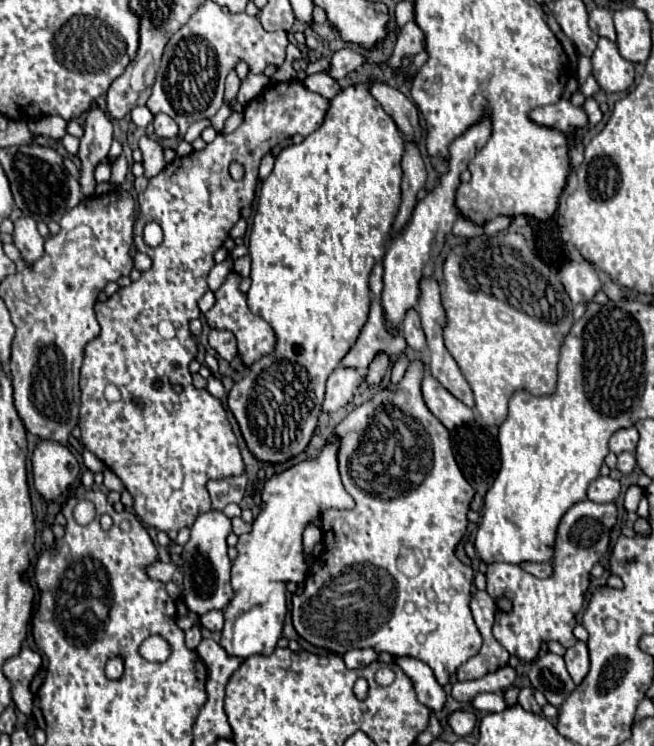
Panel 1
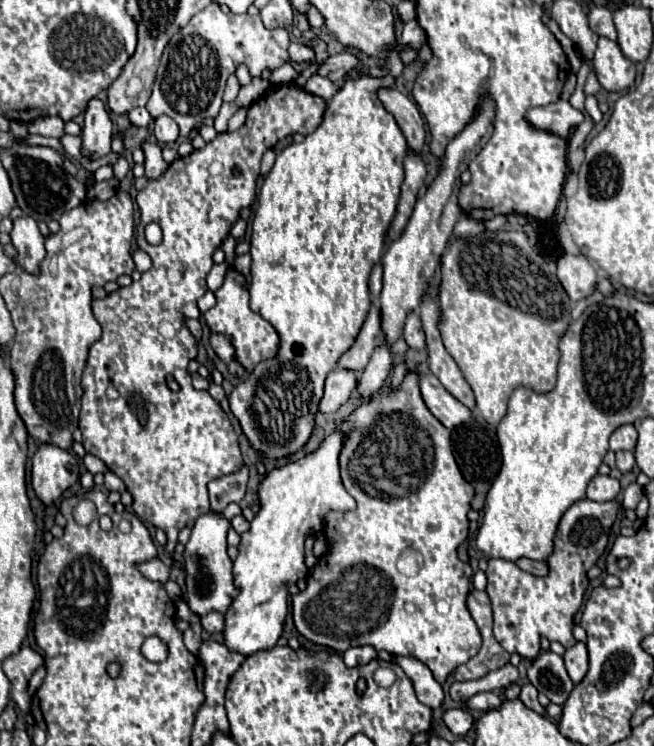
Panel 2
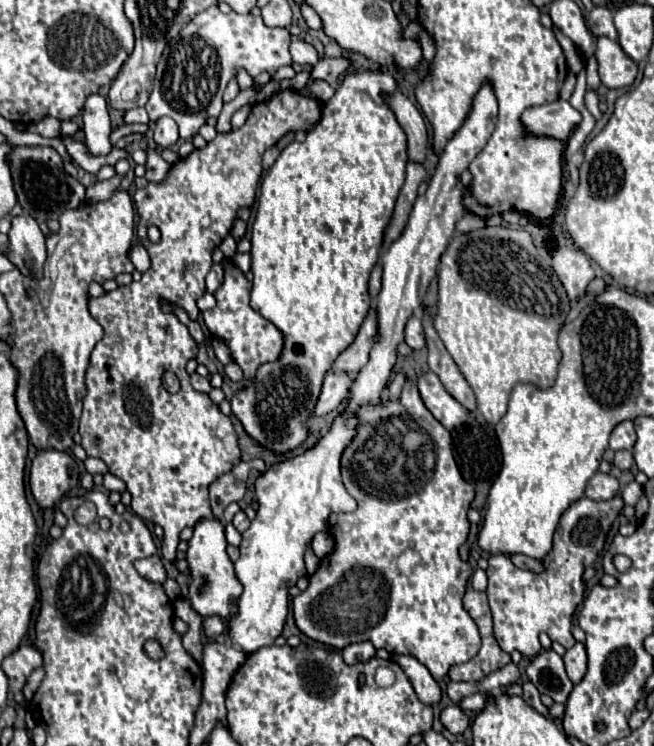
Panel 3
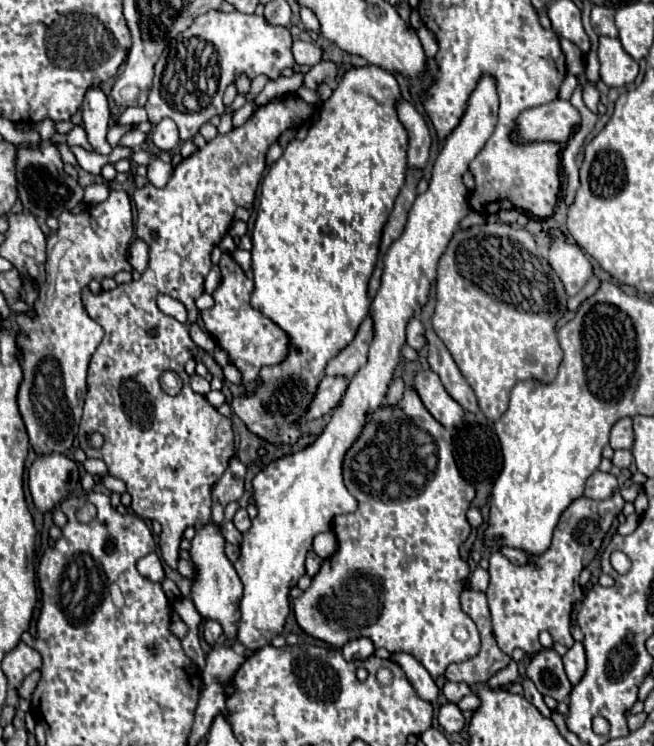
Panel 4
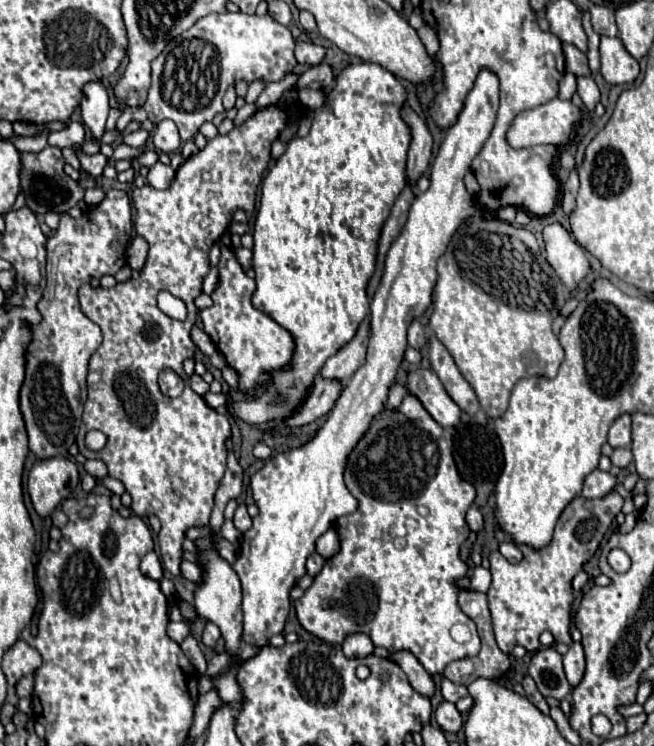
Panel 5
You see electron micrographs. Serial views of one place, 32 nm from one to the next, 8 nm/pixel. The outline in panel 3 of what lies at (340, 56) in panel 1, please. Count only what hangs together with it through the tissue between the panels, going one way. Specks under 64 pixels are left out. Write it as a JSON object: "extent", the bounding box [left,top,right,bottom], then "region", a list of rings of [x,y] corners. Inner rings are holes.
{"extent":[308,58,350,88],"region":[[[322,58],[316,66],[312,66],[308,84],[316,82],[316,80],[326,80],[330,86],[336,88],[348,66],[350,66],[350,60],[346,60],[346,58],[338,58],[338,60],[334,60],[334,58]]]}

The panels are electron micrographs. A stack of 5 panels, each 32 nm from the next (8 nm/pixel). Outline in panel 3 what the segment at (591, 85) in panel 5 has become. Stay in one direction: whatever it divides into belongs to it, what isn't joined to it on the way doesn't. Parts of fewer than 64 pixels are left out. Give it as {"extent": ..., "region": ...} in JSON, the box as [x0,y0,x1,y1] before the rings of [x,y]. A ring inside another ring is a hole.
{"extent":[584,90,600,120],"region":[[[588,90],[586,92],[586,96],[584,96],[584,100],[586,100],[586,108],[592,112],[592,116],[596,118],[596,120],[600,120],[600,110],[598,110],[598,94],[594,92],[594,90]]]}

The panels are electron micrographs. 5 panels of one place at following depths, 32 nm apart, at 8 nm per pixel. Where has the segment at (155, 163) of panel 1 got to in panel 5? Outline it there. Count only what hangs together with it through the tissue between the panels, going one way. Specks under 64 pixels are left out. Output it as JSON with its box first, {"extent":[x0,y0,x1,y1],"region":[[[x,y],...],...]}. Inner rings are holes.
{"extent":[148,162,176,190],"region":[[[158,162],[158,164],[154,164],[154,166],[150,168],[148,182],[150,182],[154,188],[158,188],[158,190],[166,190],[166,188],[170,188],[174,176],[176,176],[176,172],[174,172],[170,166],[164,166],[162,162]]]}

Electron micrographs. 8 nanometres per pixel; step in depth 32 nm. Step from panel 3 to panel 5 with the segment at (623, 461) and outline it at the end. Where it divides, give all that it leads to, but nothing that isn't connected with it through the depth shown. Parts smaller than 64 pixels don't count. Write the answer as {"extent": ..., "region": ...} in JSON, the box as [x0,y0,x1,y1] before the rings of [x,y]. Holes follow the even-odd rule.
{"extent":[610,448,632,468],"region":[[[616,448],[616,450],[612,452],[610,460],[612,460],[614,466],[626,468],[626,466],[630,464],[630,460],[632,460],[632,452],[630,452],[630,448]]]}

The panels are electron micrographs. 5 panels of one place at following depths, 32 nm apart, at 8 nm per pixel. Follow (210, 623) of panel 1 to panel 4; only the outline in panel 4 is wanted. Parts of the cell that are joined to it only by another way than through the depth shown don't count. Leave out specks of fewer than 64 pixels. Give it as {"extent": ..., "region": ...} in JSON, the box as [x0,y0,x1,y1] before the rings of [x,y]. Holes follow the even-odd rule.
{"extent":[204,620,222,644],"region":[[[206,620],[204,622],[204,640],[208,644],[216,644],[216,640],[218,640],[220,634],[222,634],[222,628],[220,628],[218,622],[214,622],[214,620]]]}

